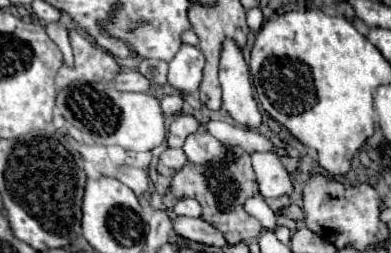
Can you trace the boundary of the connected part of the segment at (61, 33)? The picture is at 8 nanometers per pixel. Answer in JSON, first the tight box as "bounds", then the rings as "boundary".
{"bounds":[46,22,72,64],"boundary":[[[50,22],[50,24],[46,24],[46,32],[58,44],[58,48],[62,50],[66,64],[70,64],[70,60],[72,60],[72,48],[68,44],[68,32],[66,32],[66,28],[60,22]]]}

